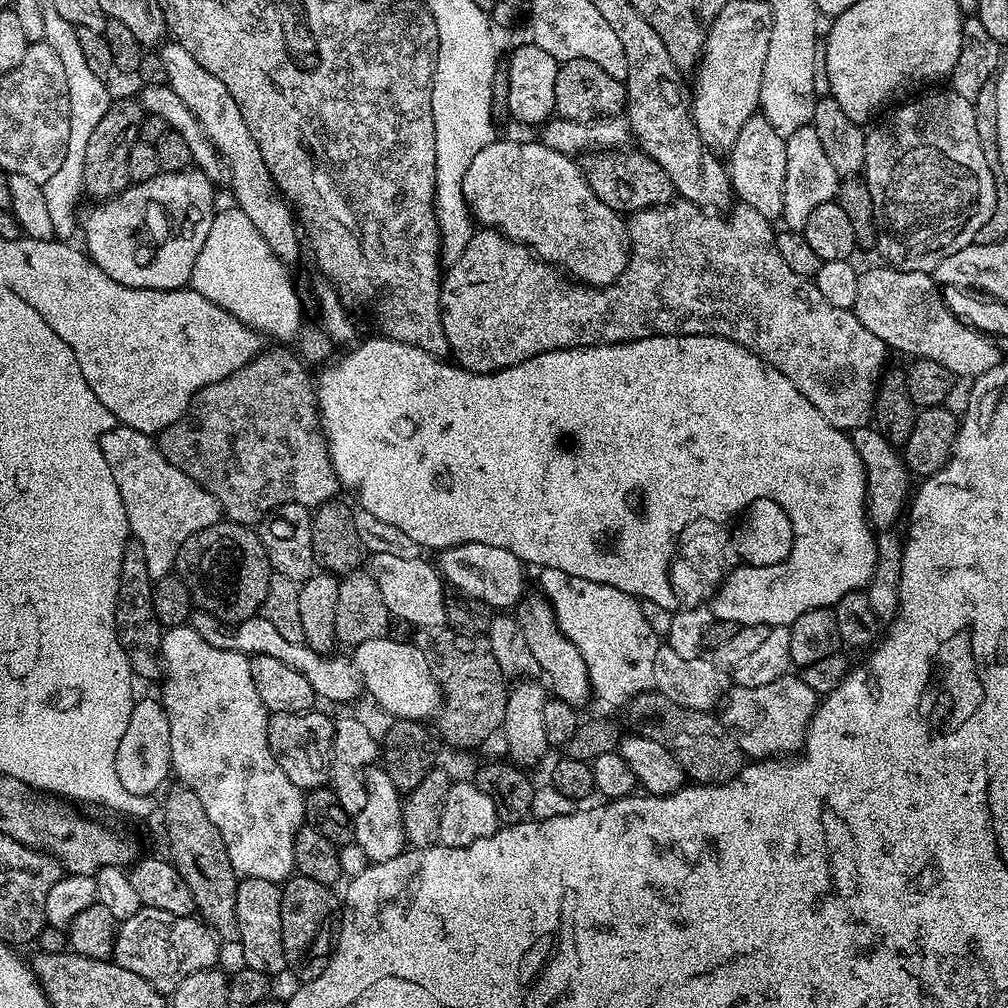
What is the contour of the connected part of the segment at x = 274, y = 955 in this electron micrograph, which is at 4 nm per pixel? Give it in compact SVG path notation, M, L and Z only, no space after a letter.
M243 877L236 886L236 930L240 936L240 956L243 967L250 970L262 970L269 978L276 978L280 971L288 968L286 950L282 946L282 894L281 885L270 882L266 878Z

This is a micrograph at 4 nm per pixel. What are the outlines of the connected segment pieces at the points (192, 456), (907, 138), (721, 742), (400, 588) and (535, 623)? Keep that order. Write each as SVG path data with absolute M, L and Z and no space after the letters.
M276 347L280 348L272 348L269 352L268 349L261 351L259 356L255 356L246 366L242 366L242 370L238 370L234 374L230 374L226 378L222 378L202 389L192 399L192 405L189 406L184 417L171 424L168 429L159 433L158 436L158 447L162 455L174 466L178 466L178 470L182 470L190 478L194 478L194 482L201 484L210 494L214 494L214 498L220 503L221 513L233 524L255 525L263 520L269 512L282 507L284 504L304 504L310 510L315 510L328 500L337 499L339 492L336 491L341 491L342 488L340 480L332 468L332 460L328 456L328 442L325 440L324 430L320 426L320 409L316 402L313 377L308 377L307 370L303 368L305 365L295 351L292 351L293 353L287 352L284 349L287 347Z
M936 90L925 91L893 107L883 117L885 120L864 137L866 158L862 176L868 181L870 198L874 202L878 248L884 251L888 259L885 261L901 272L931 273L942 258L950 258L950 254L962 250L962 246L974 243L978 230L990 222L990 214L996 209L998 176L993 165L992 168L988 165L988 156L980 141L973 101L951 90L932 91Z
M655 690L638 694L626 705L628 716L637 733L654 742L666 746L670 754L681 766L689 781L697 784L725 784L732 779L746 763L746 757L728 733L727 728L719 719L715 720L712 712L690 710L686 706L678 706L678 702L670 702L666 694Z
M371 553L367 561L366 570L378 582L378 590L382 594L382 602L386 602L389 613L408 624L413 624L413 629L443 628L447 625L446 602L444 593L446 591L445 581L439 571L432 568L421 558L398 558L395 554Z
M531 594L525 595L518 605L520 628L524 632L530 654L536 659L539 671L541 673L544 671L545 674L548 675L549 681L547 680L547 683L550 685L550 688L550 683L552 683L552 688L556 691L553 692L555 699L573 706L581 706L580 704L587 702L588 696L590 700L590 697L593 695L592 684L588 680L588 667L586 666L586 662L582 658L580 651L574 646L574 642L570 642L566 638L566 634L560 632L560 627L556 621L556 615L552 613L552 605L544 599L543 595L535 595L536 596L531 596Z

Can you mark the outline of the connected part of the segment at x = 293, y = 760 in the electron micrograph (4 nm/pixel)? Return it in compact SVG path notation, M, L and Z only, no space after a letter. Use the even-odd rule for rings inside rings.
M320 710L302 714L275 713L268 721L268 741L270 750L282 766L282 774L302 790L323 788L330 780L332 758L333 717L323 716ZM329 768L329 772L328 772Z

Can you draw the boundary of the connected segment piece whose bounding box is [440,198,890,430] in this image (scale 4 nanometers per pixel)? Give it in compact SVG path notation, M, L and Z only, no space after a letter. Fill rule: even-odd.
M683 198L673 199L667 206L644 208L640 212L631 213L626 220L630 245L628 269L621 274L616 283L603 286L585 286L565 278L553 265L540 259L532 249L517 244L514 240L509 240L498 230L477 231L470 238L462 258L458 258L458 262L451 264L442 276L440 313L442 314L442 326L446 330L449 353L454 357L455 363L468 372L497 372L503 368L521 364L522 361L534 358L543 352L553 352L559 348L590 348L594 344L625 344L631 340L641 340L651 336L721 336L727 340L738 342L743 348L750 349L755 356L761 356L770 366L774 366L779 372L786 374L786 378L790 378L790 382L794 382L796 389L836 428L851 430L865 427L874 416L878 385L886 368L884 359L890 355L888 345L884 344L882 338L870 334L870 330L866 330L866 326L862 326L862 322L857 318L855 311L830 306L830 302L826 302L826 298L822 298L822 290L818 290L809 277L794 274L794 270L790 270L790 266L786 266L782 254L778 254L773 221L762 218L762 214L758 214L758 210L754 210L744 203L737 203L736 206L736 209L733 207L727 213L729 216L725 220L720 217L723 215L713 214L711 211L699 208L698 205ZM640 213L646 214L648 226L654 228L654 232L650 232L650 234L654 234L654 240L650 240L650 242L668 242L668 276L666 276L668 284L664 284L660 280L660 278L664 278L662 274L656 274L656 276L654 274L648 274L648 276L640 274ZM652 278L656 278L656 290L660 292L660 296L656 296L656 300L650 300L648 296L652 296L652 294L646 294L644 302L640 302L640 292L654 292L652 290L654 288Z

